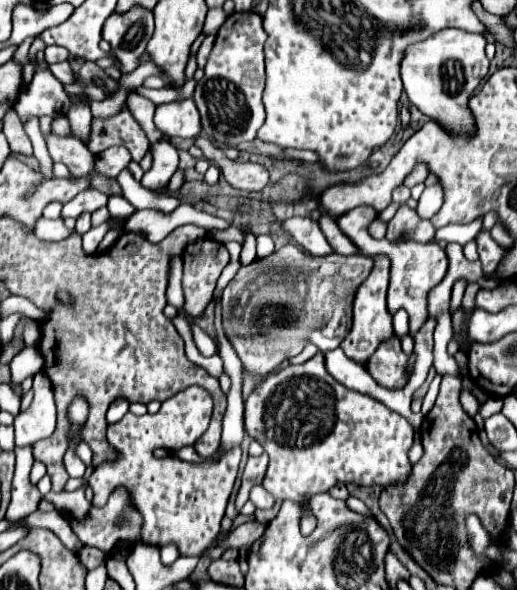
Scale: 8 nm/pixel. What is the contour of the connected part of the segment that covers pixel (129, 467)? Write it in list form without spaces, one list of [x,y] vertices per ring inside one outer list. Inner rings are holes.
[[[191,386],[165,400],[157,414],[136,416],[127,412],[118,422],[109,424],[107,440],[121,452],[121,458],[117,462],[105,462],[97,466],[89,476],[89,486],[93,488],[91,504],[95,508],[105,506],[111,492],[119,486],[125,486],[133,498],[133,506],[143,516],[141,540],[145,544],[175,544],[181,556],[201,556],[201,552],[213,546],[221,534],[221,518],[237,478],[241,448],[227,452],[221,458],[221,466],[191,464],[173,456],[155,458],[153,451],[155,448],[179,450],[187,444],[193,444],[207,430],[211,410],[211,396],[203,388]]]

